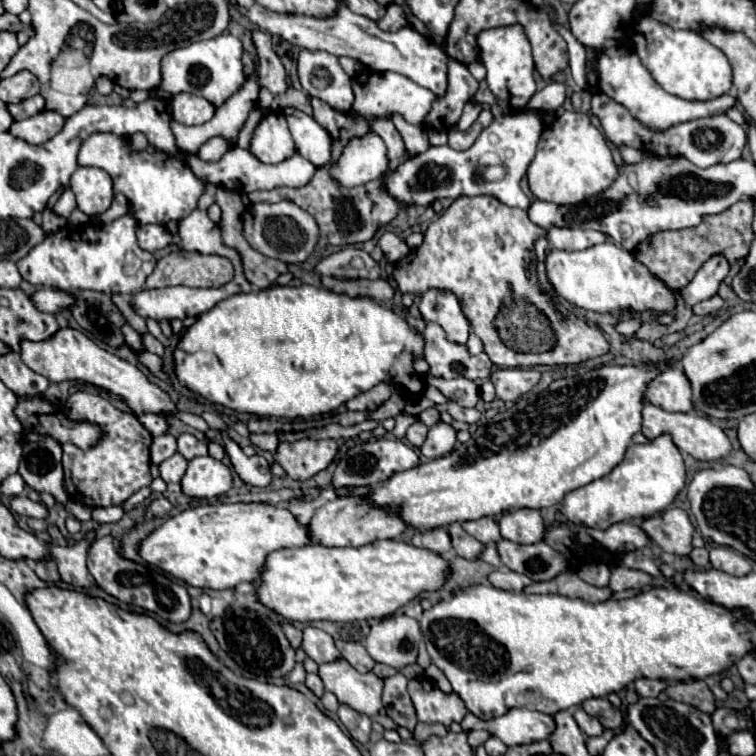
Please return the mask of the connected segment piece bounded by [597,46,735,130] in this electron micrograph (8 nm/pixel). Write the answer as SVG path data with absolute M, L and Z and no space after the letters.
M615 46L611 50L601 52L597 74L599 74L601 92L605 92L615 102L623 104L631 114L635 114L635 118L639 118L645 126L651 126L653 130L667 130L667 126L675 126L679 122L723 114L725 110L729 110L735 104L735 98L729 96L729 94L707 100L707 102L689 102L689 100L683 100L679 96L673 96L673 94L665 92L653 80L649 70L641 64L635 50L629 50L625 46Z

